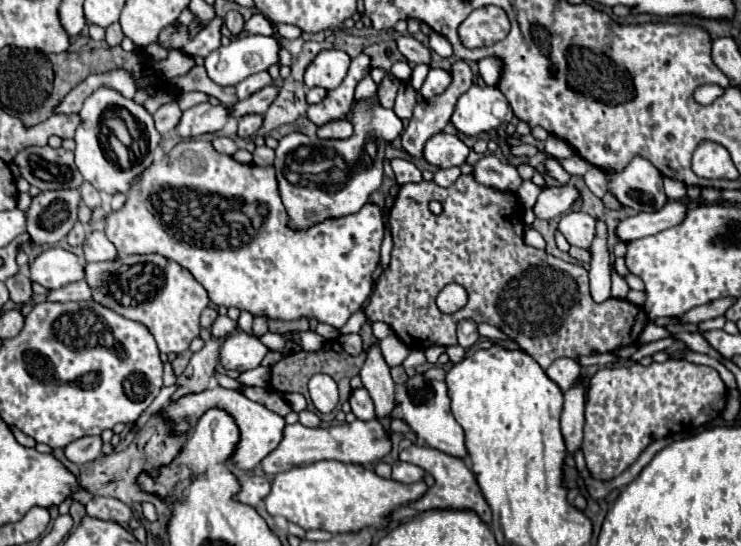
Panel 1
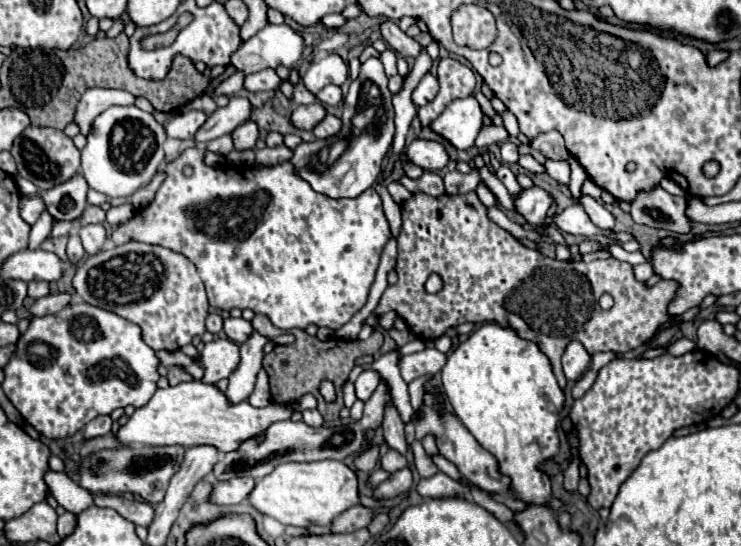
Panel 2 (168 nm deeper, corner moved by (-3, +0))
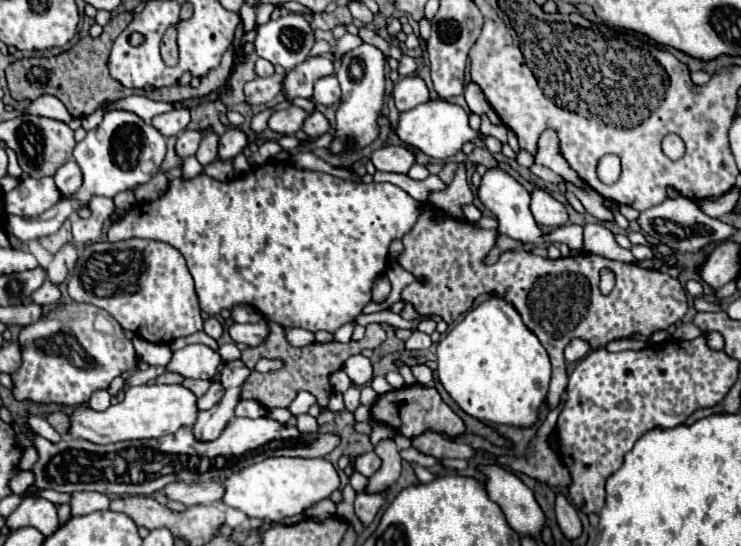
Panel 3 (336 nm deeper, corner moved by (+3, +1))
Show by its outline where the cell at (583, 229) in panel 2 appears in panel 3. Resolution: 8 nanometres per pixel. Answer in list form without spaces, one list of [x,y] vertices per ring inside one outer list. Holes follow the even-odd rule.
[[[534,186],[530,196],[532,196],[530,212],[534,214],[534,220],[538,226],[558,228],[568,222],[568,212],[566,212],[564,204],[560,204],[556,198],[552,198],[544,188]]]

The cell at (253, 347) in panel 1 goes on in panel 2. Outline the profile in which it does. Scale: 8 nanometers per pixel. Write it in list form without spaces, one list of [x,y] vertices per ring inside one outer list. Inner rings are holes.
[[[216,339],[200,351],[200,365],[206,369],[204,383],[216,385],[220,379],[230,377],[240,363],[240,345],[230,339]]]

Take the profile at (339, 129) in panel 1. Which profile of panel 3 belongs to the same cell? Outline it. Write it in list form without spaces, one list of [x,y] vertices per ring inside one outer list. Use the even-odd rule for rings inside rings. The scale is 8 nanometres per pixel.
[[[312,112],[308,114],[308,118],[304,120],[304,126],[302,126],[304,134],[310,136],[310,138],[316,138],[316,136],[322,136],[330,130],[330,124],[326,120],[326,116],[322,112]]]

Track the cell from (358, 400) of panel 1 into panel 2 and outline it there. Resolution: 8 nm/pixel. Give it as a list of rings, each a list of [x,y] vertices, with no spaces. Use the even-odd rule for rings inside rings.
[[[372,369],[362,371],[360,377],[358,377],[356,383],[354,383],[354,385],[356,385],[356,397],[358,397],[360,401],[368,401],[368,399],[372,397],[372,393],[376,391],[378,383],[380,383],[380,375],[378,375],[376,371],[372,371]]]

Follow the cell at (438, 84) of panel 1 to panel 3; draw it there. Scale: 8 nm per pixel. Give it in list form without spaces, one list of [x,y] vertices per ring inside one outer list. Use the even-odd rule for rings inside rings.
[[[406,76],[394,84],[392,98],[394,98],[398,112],[406,112],[418,104],[428,102],[430,94],[428,94],[428,88],[420,76]]]

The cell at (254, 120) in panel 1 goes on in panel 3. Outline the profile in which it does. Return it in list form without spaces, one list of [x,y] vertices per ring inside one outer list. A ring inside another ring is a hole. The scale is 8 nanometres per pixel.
[[[228,128],[218,144],[218,160],[232,160],[246,148],[246,136],[240,128]]]

